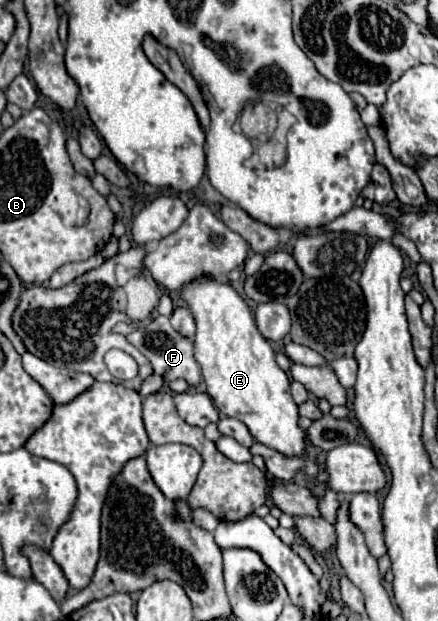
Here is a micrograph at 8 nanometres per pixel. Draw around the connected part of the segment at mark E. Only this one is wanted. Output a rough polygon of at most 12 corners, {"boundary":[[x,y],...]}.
{"boundary":[[184,284],[194,356],[218,410],[302,456],[290,380],[244,298]]}

